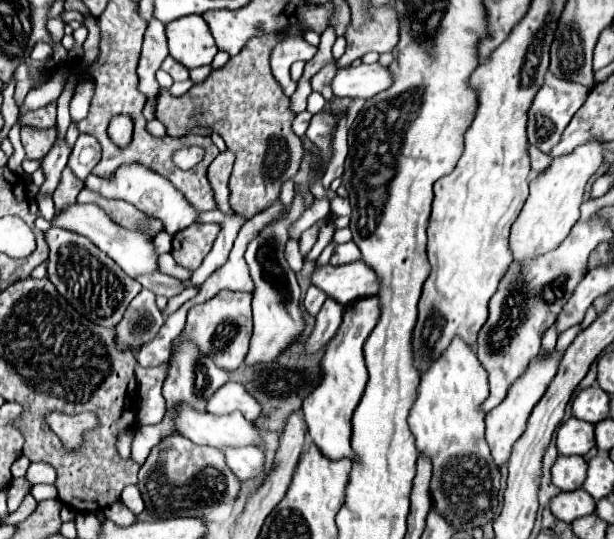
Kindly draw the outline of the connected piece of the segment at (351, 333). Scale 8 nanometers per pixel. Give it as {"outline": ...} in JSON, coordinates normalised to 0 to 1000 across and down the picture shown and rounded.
{"outline":[[[596,551],[586,558],[577,558],[564,566],[564,581],[557,592],[557,603],[547,618],[547,625],[534,636],[534,647],[524,666],[524,707],[521,714],[495,740],[492,763],[502,785],[502,803],[515,829],[524,837],[528,848],[537,855],[550,852],[570,852],[580,855],[577,833],[570,833],[570,811],[573,811],[573,766],[580,751],[590,740],[599,688],[590,659],[590,640],[599,629],[599,618],[606,618],[612,596],[619,592],[619,555],[616,551]]]}

